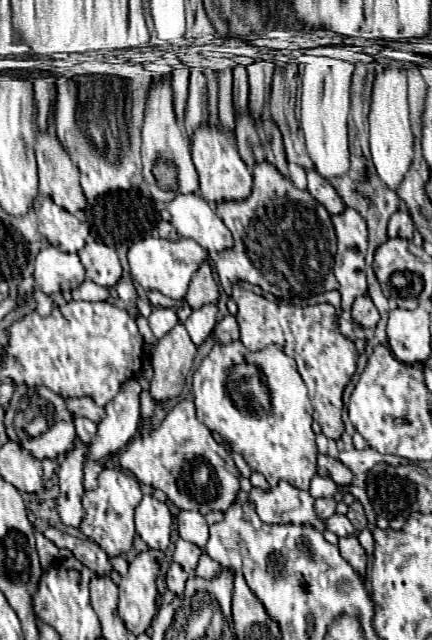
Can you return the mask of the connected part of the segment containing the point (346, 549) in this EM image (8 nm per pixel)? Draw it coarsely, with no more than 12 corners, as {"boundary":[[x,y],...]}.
{"boundary":[[357,536],[339,538],[341,556],[365,578],[367,556]]}

